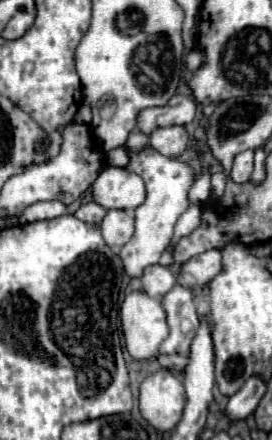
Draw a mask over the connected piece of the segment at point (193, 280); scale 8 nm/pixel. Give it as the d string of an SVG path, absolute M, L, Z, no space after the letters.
M207 250L203 254L197 254L189 258L185 264L181 264L179 270L179 284L187 286L191 290L199 290L209 280L213 280L221 272L221 252L219 250Z

